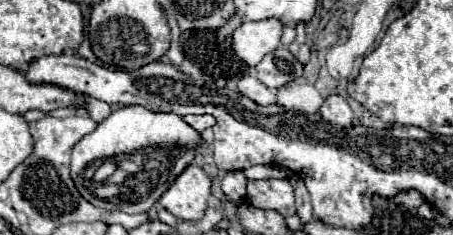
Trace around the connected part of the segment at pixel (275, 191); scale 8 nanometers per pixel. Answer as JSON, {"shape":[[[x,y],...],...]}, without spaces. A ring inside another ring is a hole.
{"shape":[[[261,179],[247,183],[247,199],[259,209],[275,209],[283,217],[295,213],[293,187],[287,179]]]}

